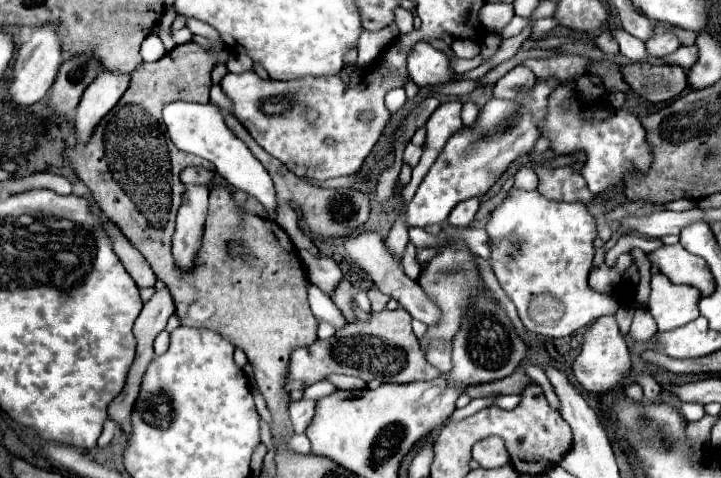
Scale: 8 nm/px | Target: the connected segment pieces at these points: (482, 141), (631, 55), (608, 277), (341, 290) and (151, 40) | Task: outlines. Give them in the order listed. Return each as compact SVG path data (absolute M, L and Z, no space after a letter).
M555 78L539 80L539 86L531 90L531 98L519 98L519 102L491 98L473 128L463 128L459 134L453 134L447 140L445 150L437 156L429 174L419 184L413 200L405 206L405 224L409 228L441 224L447 220L455 204L473 196L483 196L507 170L507 166L521 156L521 152L529 152L533 148L535 140L539 138L537 122L547 112L543 106L547 106L551 86L555 86Z
M621 28L619 30L613 30L613 38L617 40L617 44L621 48L621 54L627 56L629 60L639 62L639 60L649 60L651 58L651 54L647 52L645 44L639 42L637 38L633 38L631 34L627 34L625 30L621 30Z
M621 254L613 266L607 266L605 262L597 268L591 268L589 272L589 286L597 292L613 292L615 286L621 282L623 270L631 264L631 254Z
M341 280L341 282L337 284L337 290L333 292L331 300L335 302L335 306L343 312L343 316L345 316L347 320L355 320L355 316L351 314L351 306L349 306L351 294L349 294L349 282L347 282L347 280Z
M149 34L149 36L143 40L143 44L141 44L141 56L143 56L143 60L145 60L145 62L155 62L155 60L163 58L163 54L165 54L165 48L163 48L159 36Z

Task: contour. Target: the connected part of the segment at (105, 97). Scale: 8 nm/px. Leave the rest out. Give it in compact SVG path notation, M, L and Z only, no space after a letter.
M101 72L83 92L75 114L75 132L81 144L87 144L97 128L97 124L107 116L107 112L119 102L129 86L129 76Z

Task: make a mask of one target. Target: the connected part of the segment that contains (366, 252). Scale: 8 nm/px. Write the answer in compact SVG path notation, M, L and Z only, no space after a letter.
M367 230L367 232L357 234L357 236L347 236L347 238L343 238L343 246L345 246L347 256L349 256L359 268L363 268L363 270L369 274L369 278L373 280L373 284L375 284L383 294L395 298L415 320L419 320L419 322L423 322L423 324L427 324L427 326L439 324L439 320L441 320L441 310L439 310L439 306L423 292L423 288L419 286L419 282L411 280L411 278L403 272L401 260L395 258L395 256L387 250L385 240L383 240L377 232Z

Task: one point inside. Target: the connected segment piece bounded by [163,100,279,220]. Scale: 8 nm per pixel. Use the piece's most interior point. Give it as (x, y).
(198, 129)

